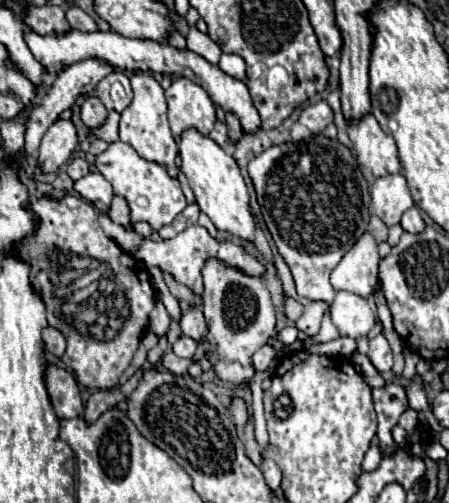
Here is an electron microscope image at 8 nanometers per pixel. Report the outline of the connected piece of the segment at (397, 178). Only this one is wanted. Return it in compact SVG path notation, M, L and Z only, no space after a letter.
M388 174L376 178L372 184L372 212L390 228L400 224L402 214L414 206L406 178L402 174Z

